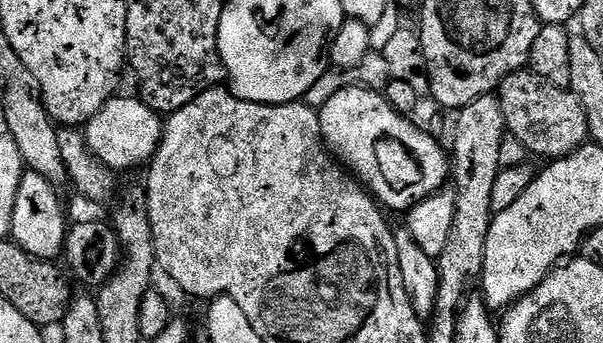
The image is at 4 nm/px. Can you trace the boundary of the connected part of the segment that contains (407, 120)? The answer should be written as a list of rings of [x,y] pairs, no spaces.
[[[348,86],[343,88],[343,92],[335,92],[335,96],[331,96],[331,100],[319,108],[319,113],[321,136],[325,139],[326,147],[352,171],[357,181],[368,189],[386,211],[408,212],[424,198],[442,189],[448,183],[445,181],[450,181],[451,158],[446,147],[444,150],[427,131],[420,130],[412,117],[398,112],[386,100],[384,93],[370,90],[368,86]]]

